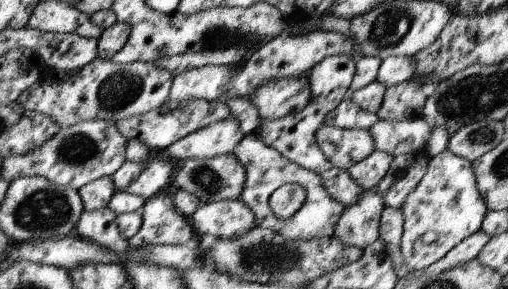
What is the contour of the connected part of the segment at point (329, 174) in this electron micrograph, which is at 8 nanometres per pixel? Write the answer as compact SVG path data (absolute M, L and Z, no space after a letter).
M347 54L323 58L307 74L311 98L305 104L305 108L301 108L299 112L285 114L285 116L277 120L260 120L259 128L253 130L253 134L265 146L273 147L287 160L317 174L321 178L321 184L323 184L329 196L332 196L333 200L338 200L343 205L353 204L352 199L359 194L361 188L351 180L347 171L335 168L325 158L325 154L321 152L321 148L315 142L315 133L318 128L323 126L325 116L343 100L343 97L347 96L347 88L349 88L353 78L355 63L355 59L349 58Z

